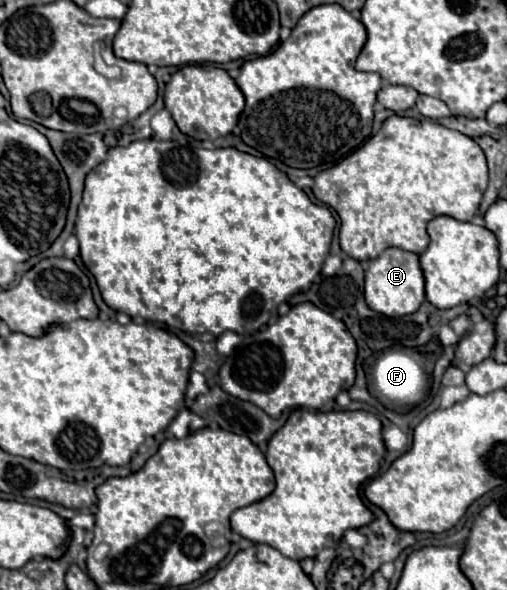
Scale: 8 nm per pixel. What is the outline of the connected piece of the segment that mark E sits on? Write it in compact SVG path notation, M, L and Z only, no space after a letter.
M387 248L379 258L371 260L365 270L365 300L369 308L391 318L413 314L425 302L425 280L419 256L401 248Z

